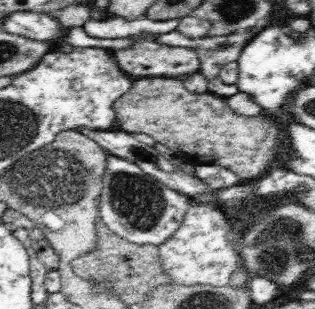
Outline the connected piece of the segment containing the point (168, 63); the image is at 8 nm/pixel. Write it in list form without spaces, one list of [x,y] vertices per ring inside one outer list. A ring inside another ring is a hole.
[[[139,34],[135,36],[135,44],[125,50],[115,50],[115,62],[133,78],[141,77],[177,77],[182,78],[191,73],[197,73],[200,68],[199,57],[195,49],[174,47],[156,41],[159,34]]]

